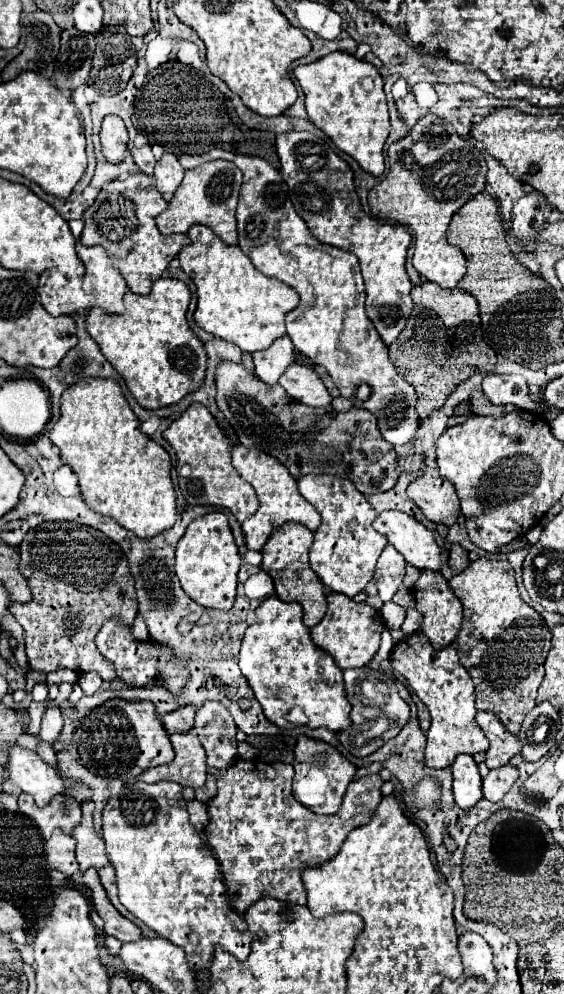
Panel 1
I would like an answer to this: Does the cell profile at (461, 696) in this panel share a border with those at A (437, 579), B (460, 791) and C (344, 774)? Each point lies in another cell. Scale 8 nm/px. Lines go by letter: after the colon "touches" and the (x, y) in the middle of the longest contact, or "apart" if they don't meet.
A: touches (431, 643)
B: touches (458, 755)
C: apart

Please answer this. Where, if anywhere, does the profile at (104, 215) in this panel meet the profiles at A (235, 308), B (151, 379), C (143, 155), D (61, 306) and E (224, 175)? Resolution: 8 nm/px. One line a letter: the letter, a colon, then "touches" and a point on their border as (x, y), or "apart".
A: touches (183, 246)
B: touches (149, 290)
C: touches (146, 173)
D: touches (110, 262)
E: touches (159, 229)

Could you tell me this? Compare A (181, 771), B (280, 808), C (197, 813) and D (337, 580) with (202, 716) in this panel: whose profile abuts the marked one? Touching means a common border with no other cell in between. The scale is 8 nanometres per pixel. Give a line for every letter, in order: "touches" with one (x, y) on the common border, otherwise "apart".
A: touches (201, 745)
B: touches (229, 765)
C: apart
D: apart

